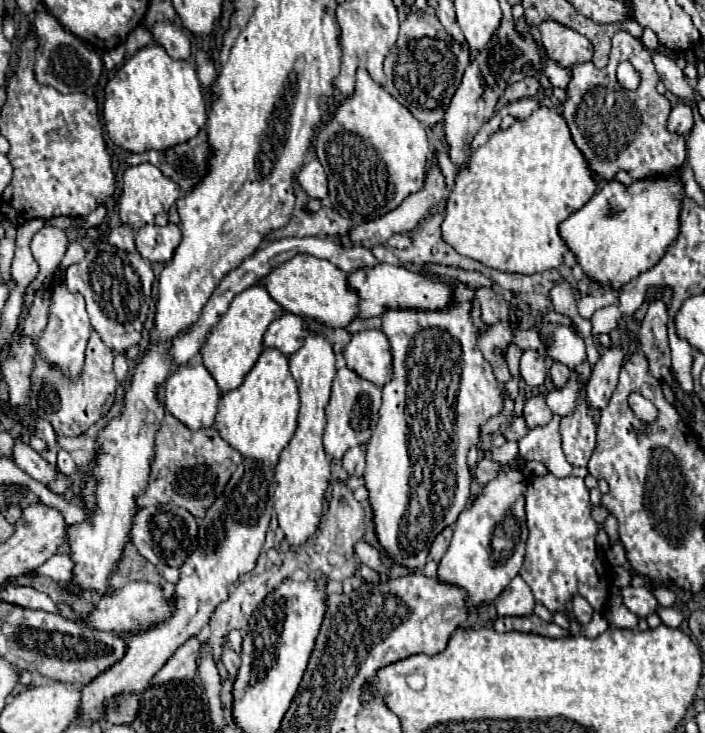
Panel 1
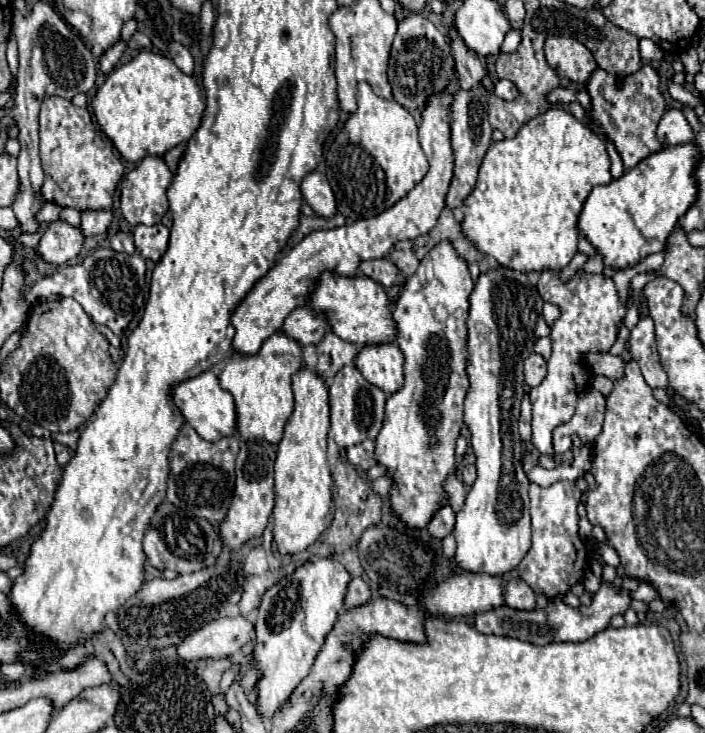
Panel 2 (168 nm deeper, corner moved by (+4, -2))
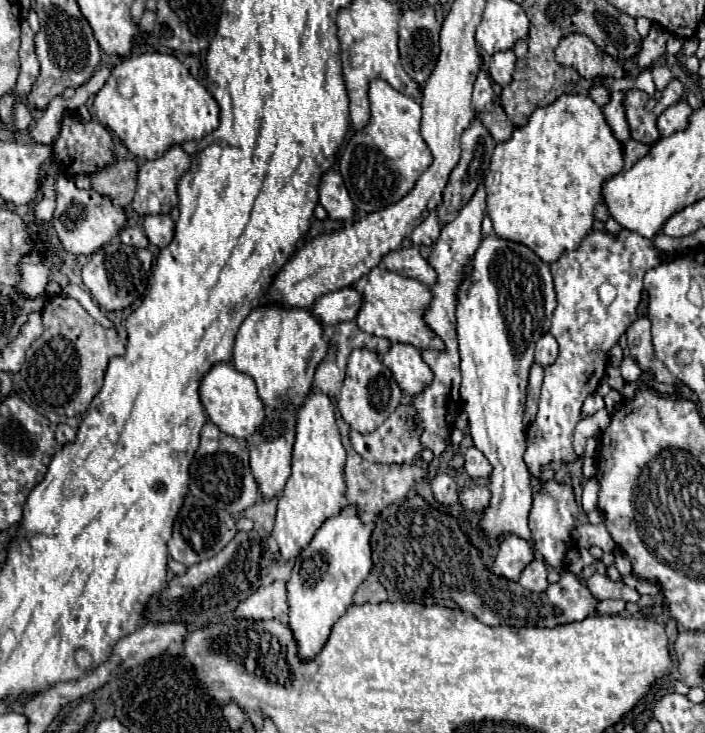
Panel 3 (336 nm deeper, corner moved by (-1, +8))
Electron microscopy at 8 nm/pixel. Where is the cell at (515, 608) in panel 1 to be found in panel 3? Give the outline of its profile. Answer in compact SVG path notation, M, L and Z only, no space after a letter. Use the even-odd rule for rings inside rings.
M533 559L521 573L521 579L519 583L533 591L533 593L543 593L547 589L547 567L545 567L545 561L543 559Z

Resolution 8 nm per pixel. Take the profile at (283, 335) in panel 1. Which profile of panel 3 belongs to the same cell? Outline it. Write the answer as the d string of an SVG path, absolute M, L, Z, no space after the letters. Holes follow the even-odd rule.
M343 287L339 291L327 293L315 301L311 313L323 325L339 325L343 321L353 321L355 313L359 311L361 297L351 287Z

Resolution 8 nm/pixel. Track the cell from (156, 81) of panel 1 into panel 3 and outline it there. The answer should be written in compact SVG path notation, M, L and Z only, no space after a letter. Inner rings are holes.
M141 53L137 57L125 59L115 65L105 85L97 91L93 103L99 123L107 125L113 135L139 159L157 159L171 145L181 145L183 141L199 141L215 125L219 125L219 105L215 97L189 73L189 69L169 53Z

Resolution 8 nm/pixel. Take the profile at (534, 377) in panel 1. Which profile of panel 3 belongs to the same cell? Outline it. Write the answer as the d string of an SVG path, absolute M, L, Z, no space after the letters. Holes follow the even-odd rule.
M551 333L543 335L539 341L537 341L537 347L535 347L535 363L539 363L541 367L547 367L555 361L557 357L557 341Z

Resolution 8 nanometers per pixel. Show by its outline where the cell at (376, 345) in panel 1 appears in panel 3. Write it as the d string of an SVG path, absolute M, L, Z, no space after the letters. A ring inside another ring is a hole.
M393 343L387 353L381 355L383 365L393 373L405 395L415 395L431 383L433 373L421 359L421 351L407 343Z

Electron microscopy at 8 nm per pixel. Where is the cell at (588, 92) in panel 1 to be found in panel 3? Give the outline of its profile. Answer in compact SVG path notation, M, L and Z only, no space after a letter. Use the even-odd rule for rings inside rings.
M671 79L669 85L663 89L663 97L659 101L651 101L645 91L631 89L625 91L625 115L631 131L631 139L653 145L661 135L657 131L657 117L673 103L677 103L683 95L683 85L677 79Z

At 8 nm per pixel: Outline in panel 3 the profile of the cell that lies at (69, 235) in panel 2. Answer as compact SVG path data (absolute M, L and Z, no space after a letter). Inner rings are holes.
M63 173L57 179L57 207L53 213L53 229L61 247L75 255L91 255L95 249L109 243L125 223L127 215L123 209L113 207L107 197L97 195L95 191L81 191L75 187L75 181L67 181Z

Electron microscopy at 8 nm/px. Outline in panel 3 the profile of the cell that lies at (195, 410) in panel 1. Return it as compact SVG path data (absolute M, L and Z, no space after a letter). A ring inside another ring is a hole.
M217 363L211 367L211 371L203 375L201 385L199 385L199 397L201 397L201 403L205 407L209 421L231 437L247 439L263 423L265 411L263 411L261 399L257 397L253 379L245 373L235 371L231 363Z

